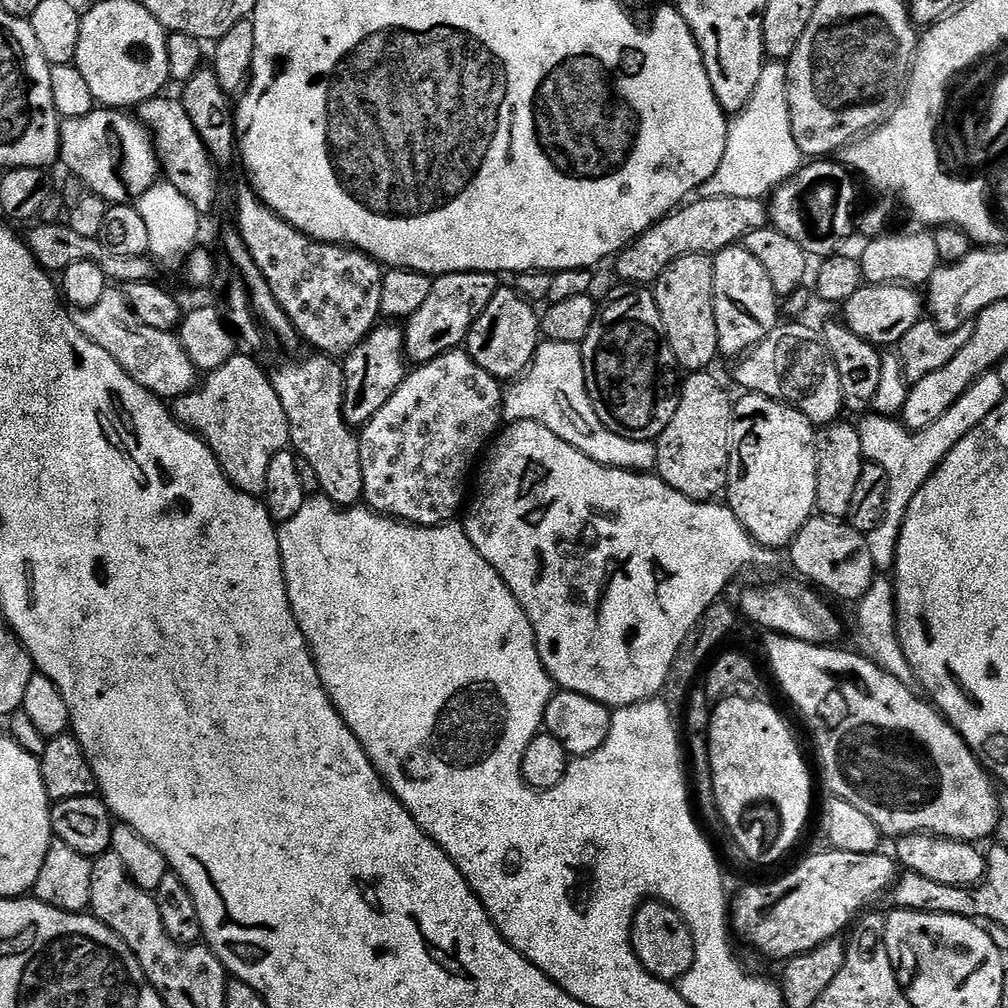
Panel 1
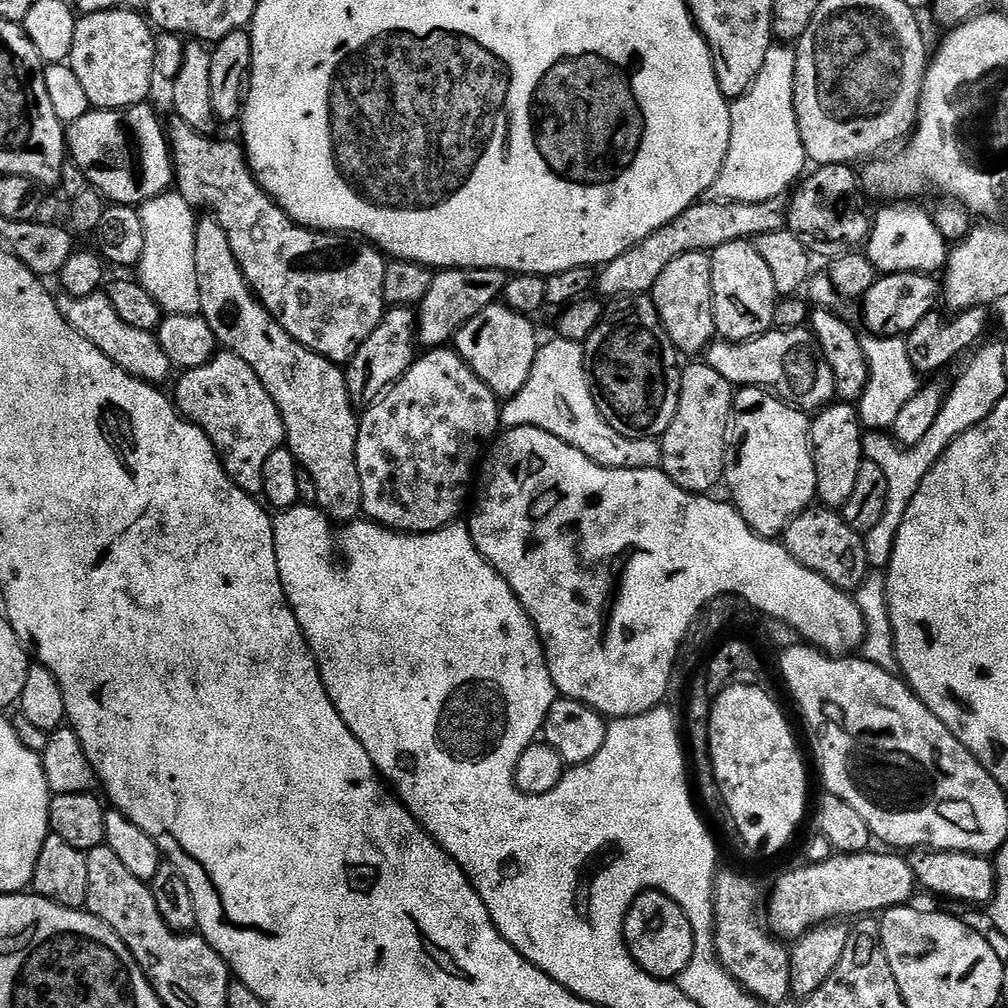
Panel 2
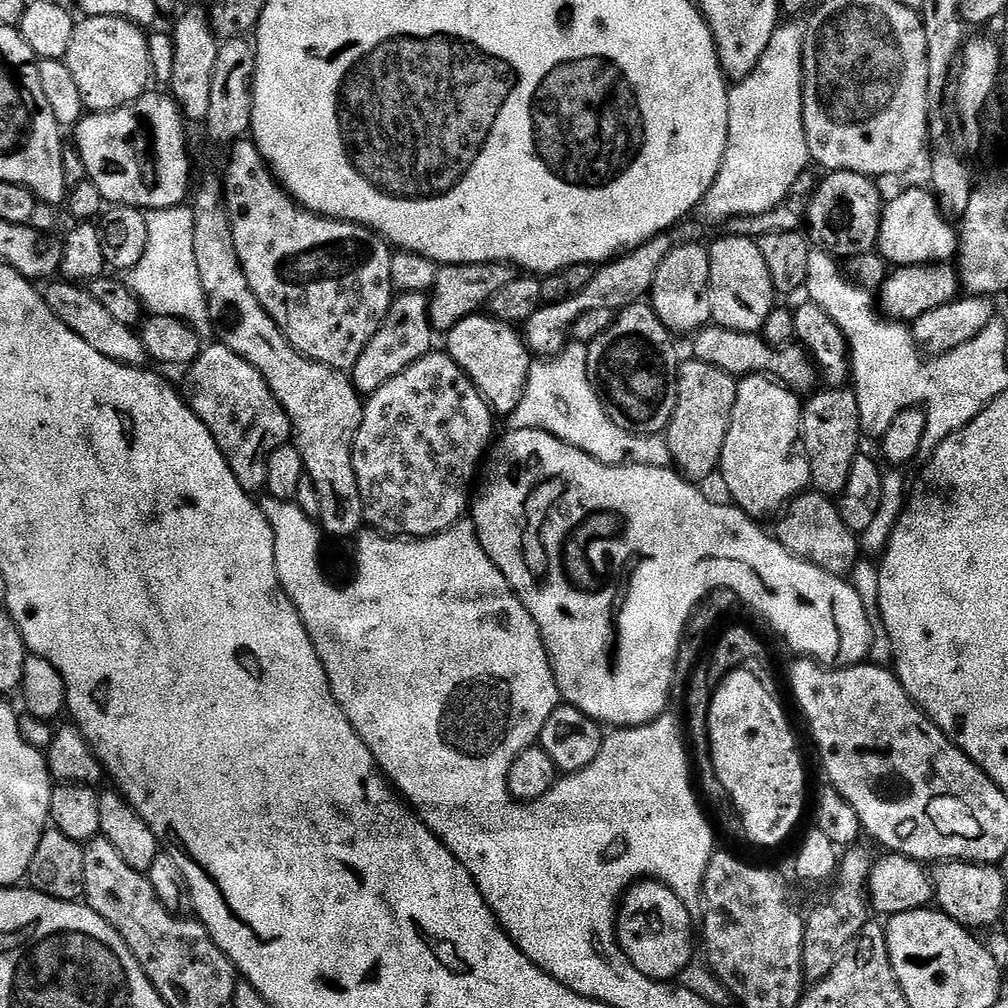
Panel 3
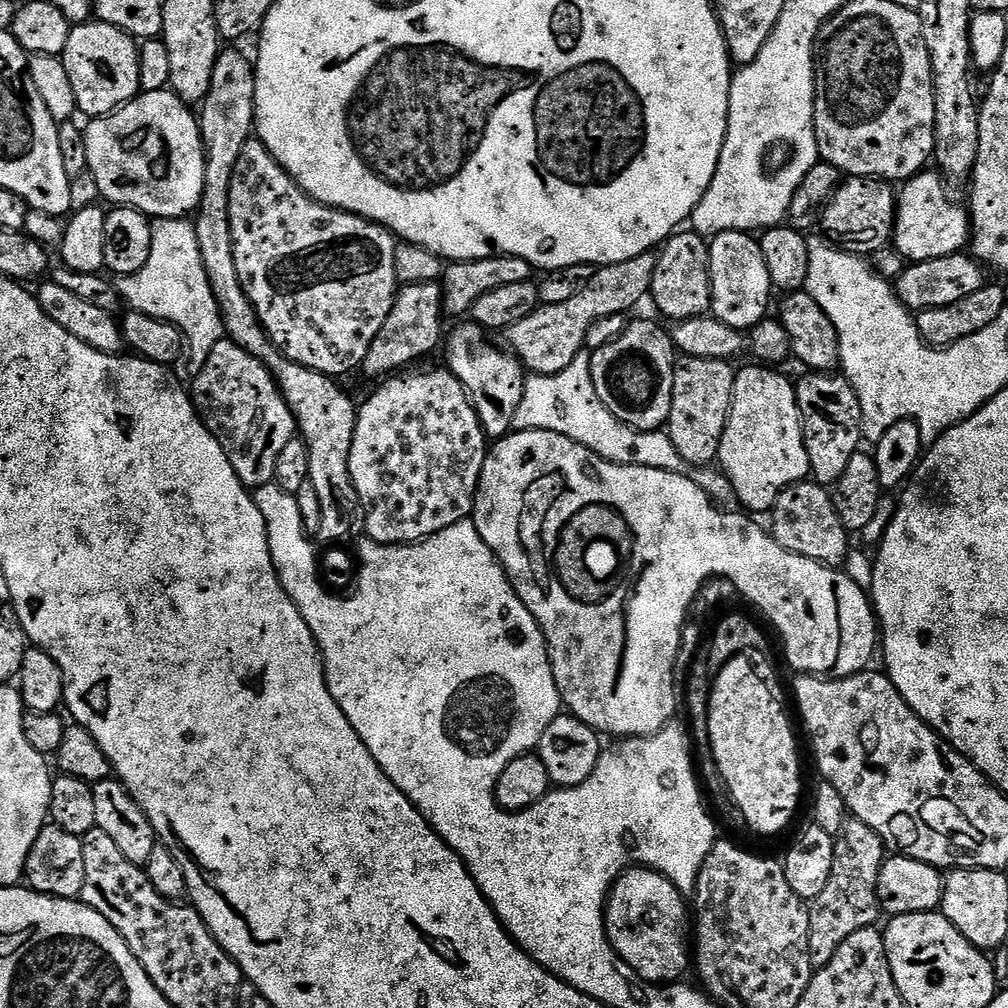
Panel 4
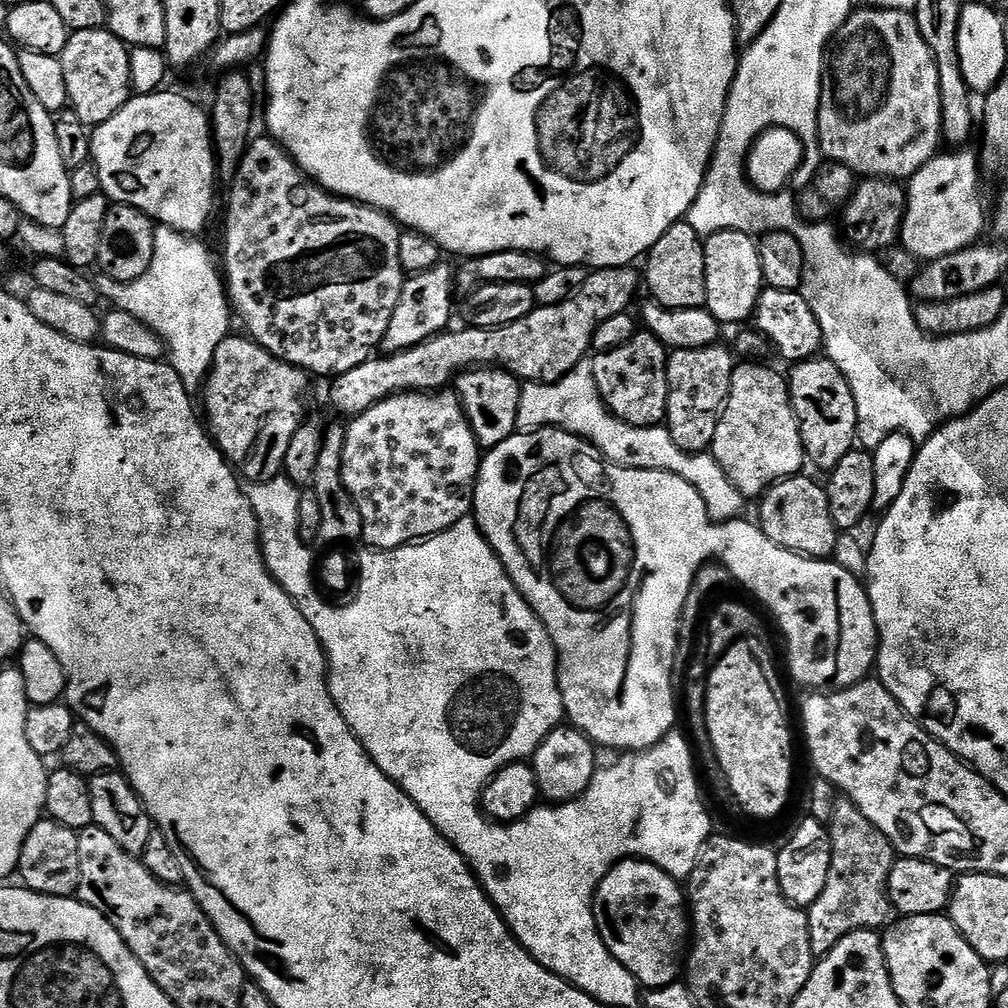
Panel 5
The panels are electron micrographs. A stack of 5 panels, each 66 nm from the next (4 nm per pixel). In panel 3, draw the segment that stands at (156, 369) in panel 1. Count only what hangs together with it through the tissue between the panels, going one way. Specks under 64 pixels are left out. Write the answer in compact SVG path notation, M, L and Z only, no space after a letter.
M52 282L47 285L47 287L49 286L48 292L46 288L43 298L50 306L50 310L54 310L54 314L62 322L66 322L66 326L70 326L70 330L74 330L74 334L78 334L78 338L82 338L82 342L90 342L90 346L94 346L94 350L98 350L98 354L106 354L106 358L119 364L140 366L145 363L144 344L133 329L122 326L122 322L117 322L87 290L82 290L79 283L56 283Z

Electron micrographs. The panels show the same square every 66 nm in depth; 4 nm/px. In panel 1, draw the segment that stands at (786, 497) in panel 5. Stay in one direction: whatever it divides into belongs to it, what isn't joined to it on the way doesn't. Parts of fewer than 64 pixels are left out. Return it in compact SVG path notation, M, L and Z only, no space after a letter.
M813 514L806 526L798 530L786 555L792 559L792 568L797 572L793 573L801 581L815 586L833 601L836 599L858 602L862 594L870 590L878 575L873 555L867 545L867 535L854 530L854 526L850 526L847 519L836 520L832 516Z

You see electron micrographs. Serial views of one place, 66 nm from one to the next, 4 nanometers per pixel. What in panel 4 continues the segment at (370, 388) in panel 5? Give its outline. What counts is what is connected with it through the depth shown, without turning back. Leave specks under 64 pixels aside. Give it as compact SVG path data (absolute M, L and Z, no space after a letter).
M644 252L638 258L626 262L597 267L594 278L590 278L590 282L581 292L574 294L574 298L558 302L558 306L541 304L534 314L530 314L530 318L522 318L522 322L507 328L507 347L529 373L549 376L566 370L576 355L585 351L586 334L590 326L598 322L598 318L619 312L631 313L631 308L643 296L645 299L651 293L655 269L656 256L652 252Z

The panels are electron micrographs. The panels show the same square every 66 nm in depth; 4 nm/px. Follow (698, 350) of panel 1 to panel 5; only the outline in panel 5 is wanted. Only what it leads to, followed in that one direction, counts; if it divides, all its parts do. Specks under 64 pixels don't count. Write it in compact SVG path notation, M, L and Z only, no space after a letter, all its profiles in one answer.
M686 222L670 226L648 251L648 265L642 268L647 295L670 310L694 310L706 305L706 254L704 240Z

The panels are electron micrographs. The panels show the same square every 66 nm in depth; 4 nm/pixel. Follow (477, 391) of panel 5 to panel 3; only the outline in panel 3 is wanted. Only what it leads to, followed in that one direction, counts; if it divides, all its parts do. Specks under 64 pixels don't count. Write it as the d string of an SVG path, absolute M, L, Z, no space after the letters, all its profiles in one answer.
M477 314L458 322L446 334L447 355L472 379L482 398L497 417L507 418L522 402L528 375L534 363L523 335L513 325L495 320L490 314Z

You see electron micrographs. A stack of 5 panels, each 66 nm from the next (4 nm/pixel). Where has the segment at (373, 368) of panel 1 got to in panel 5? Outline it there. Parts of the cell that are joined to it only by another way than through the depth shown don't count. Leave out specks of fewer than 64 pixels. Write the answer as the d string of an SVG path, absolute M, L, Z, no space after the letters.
M448 262L434 266L434 270L409 275L402 286L398 306L394 306L394 318L390 318L390 326L386 326L383 351L388 354L405 352L445 331L451 325L448 323L452 320L452 296L455 292L454 268Z

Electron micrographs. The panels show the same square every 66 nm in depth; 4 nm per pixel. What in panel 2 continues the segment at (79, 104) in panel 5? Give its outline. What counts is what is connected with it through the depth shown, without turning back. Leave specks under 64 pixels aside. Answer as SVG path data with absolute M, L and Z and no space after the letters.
M115 8L105 12L95 12L89 16L81 15L74 30L70 65L82 82L93 109L119 110L130 108L133 104L143 104L149 99L148 91L151 90L152 80L154 81L156 76L156 36L149 21L136 10Z

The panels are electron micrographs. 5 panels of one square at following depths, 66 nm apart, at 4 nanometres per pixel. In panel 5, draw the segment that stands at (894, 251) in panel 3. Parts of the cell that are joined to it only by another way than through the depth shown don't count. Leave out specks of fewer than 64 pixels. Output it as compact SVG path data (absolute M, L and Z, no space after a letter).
M968 150L941 151L907 181L908 209L904 211L899 243L921 262L971 248L989 227L990 208L984 205L980 189L982 165L975 151L964 151Z

